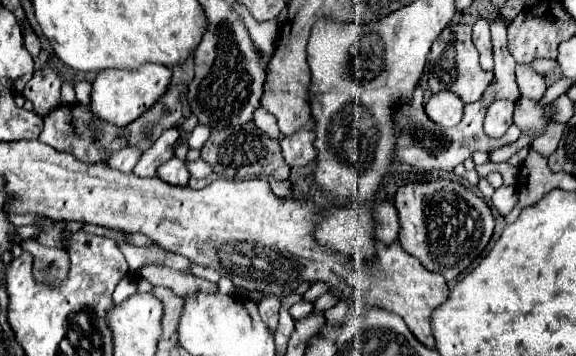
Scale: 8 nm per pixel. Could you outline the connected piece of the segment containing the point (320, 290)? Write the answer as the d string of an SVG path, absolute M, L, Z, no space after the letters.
M314 282L304 294L302 294L302 300L306 300L306 302L314 302L318 296L322 296L324 292L328 292L328 284L326 282Z

